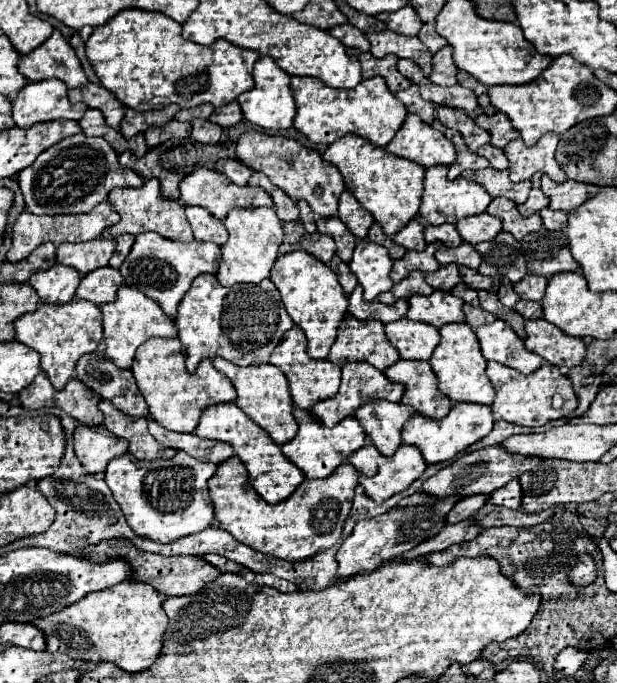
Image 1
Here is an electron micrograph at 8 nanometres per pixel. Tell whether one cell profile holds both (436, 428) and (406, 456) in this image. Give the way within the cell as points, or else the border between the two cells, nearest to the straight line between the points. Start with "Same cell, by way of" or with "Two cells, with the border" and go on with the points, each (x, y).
Two cells, with the border (402, 444), (417, 447), (417, 449), (421, 452), (422, 458), (428, 464)

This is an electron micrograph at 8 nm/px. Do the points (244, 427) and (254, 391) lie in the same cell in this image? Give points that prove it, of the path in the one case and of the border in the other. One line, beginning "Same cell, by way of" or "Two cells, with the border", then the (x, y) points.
Two cells, with the border (235, 402), (237, 407), (242, 409), (247, 417), (250, 417), (277, 445), (281, 446)

